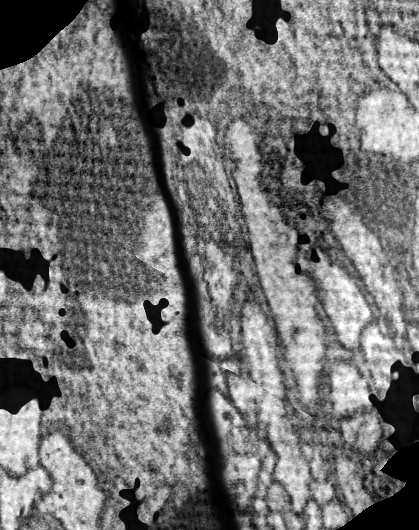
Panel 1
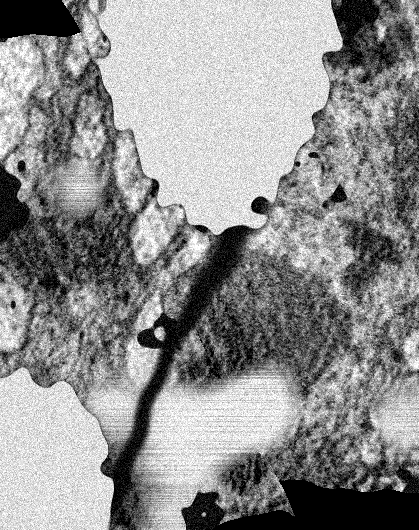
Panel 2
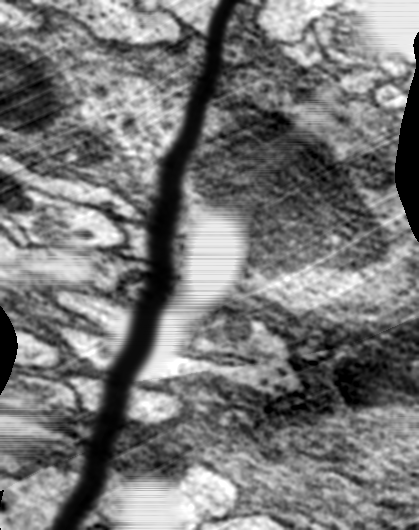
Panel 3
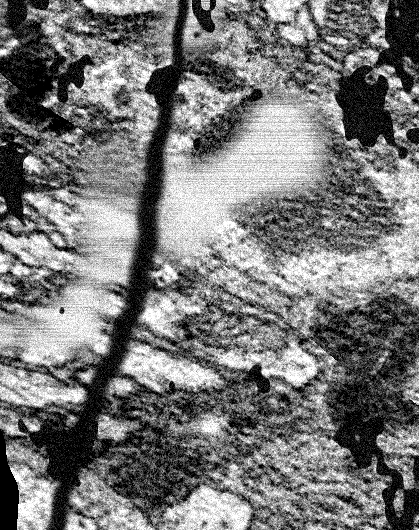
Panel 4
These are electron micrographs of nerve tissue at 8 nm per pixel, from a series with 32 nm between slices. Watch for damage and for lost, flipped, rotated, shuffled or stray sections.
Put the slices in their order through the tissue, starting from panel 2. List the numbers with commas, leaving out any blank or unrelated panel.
2, 4, 1, 3

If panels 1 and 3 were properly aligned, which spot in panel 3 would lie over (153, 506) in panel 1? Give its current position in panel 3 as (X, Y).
(69, 71)

